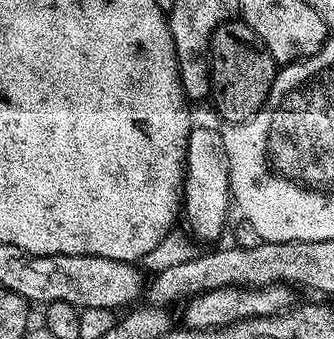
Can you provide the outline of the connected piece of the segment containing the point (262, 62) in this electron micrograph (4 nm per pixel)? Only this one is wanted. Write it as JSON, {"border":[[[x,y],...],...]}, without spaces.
{"border":[[[243,21],[218,25],[212,34],[210,48],[212,64],[212,93],[210,103],[225,124],[245,123],[268,99],[276,80],[278,65],[262,45],[262,41]]]}

